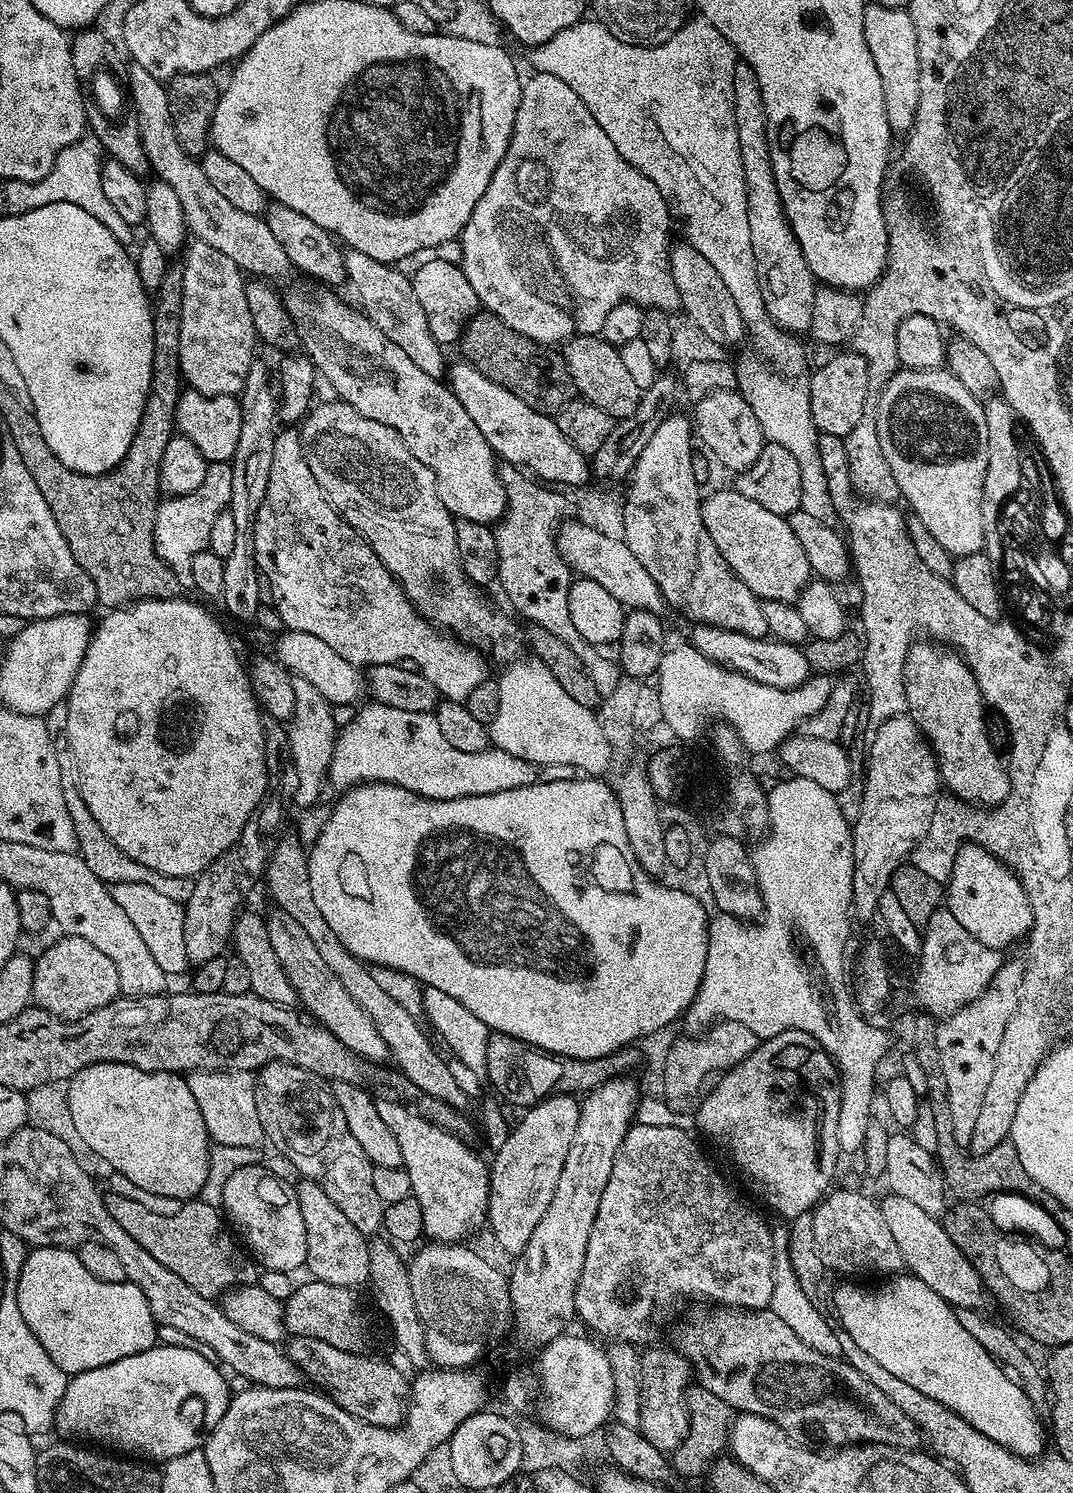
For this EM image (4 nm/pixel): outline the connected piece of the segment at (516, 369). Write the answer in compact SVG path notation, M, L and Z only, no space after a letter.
M480 310L468 321L458 341L458 348L464 355L461 357L472 364L474 370L486 374L490 382L510 390L510 394L518 394L526 406L547 416L555 417L562 406L577 395L570 370L559 351L518 334L518 330L510 330L510 326L506 326L506 322L499 320L492 312Z

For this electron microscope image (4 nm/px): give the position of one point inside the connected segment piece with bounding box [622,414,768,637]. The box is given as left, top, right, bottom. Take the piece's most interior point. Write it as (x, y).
(663, 521)

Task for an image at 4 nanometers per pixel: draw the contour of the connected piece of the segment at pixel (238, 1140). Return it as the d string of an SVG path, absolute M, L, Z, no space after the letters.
M194 1072L187 1077L190 1094L198 1102L202 1122L206 1122L209 1141L213 1145L250 1146L260 1148L265 1143L262 1122L258 1122L256 1077L250 1072Z

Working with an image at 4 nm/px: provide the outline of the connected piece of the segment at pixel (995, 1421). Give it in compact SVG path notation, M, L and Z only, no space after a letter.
M896 1274L877 1283L880 1284L877 1288L867 1288L864 1282L840 1283L844 1284L834 1288L830 1296L834 1312L836 1308L835 1319L846 1330L846 1334L854 1338L854 1343L865 1354L870 1354L874 1362L878 1362L878 1366L883 1366L901 1382L915 1384L922 1394L926 1394L926 1398L934 1398L934 1402L946 1406L946 1410L958 1414L970 1422L974 1430L986 1434L1015 1456L1036 1458L1043 1453L1040 1451L1044 1448L1046 1432L1040 1429L1040 1420L1036 1417L1037 1405L1025 1394L1023 1384L1013 1379L1005 1365L985 1350L980 1339L962 1327L956 1309L938 1298L938 1294L934 1294L926 1282L911 1274Z

